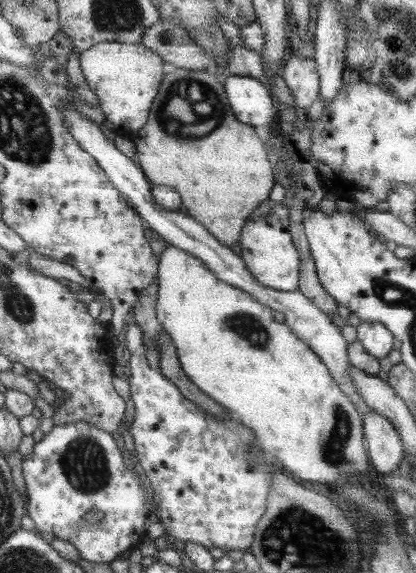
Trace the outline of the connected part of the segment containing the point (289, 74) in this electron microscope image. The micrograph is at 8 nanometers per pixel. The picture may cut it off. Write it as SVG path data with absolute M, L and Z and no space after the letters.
M292 55L282 66L281 76L293 90L296 105L293 108L299 111L300 107L309 107L317 99L316 62L311 58L302 58Z

